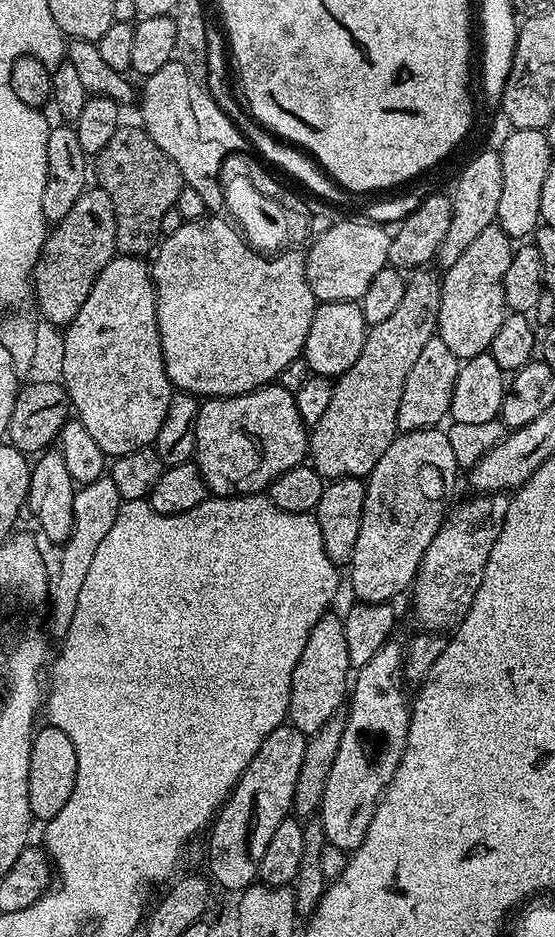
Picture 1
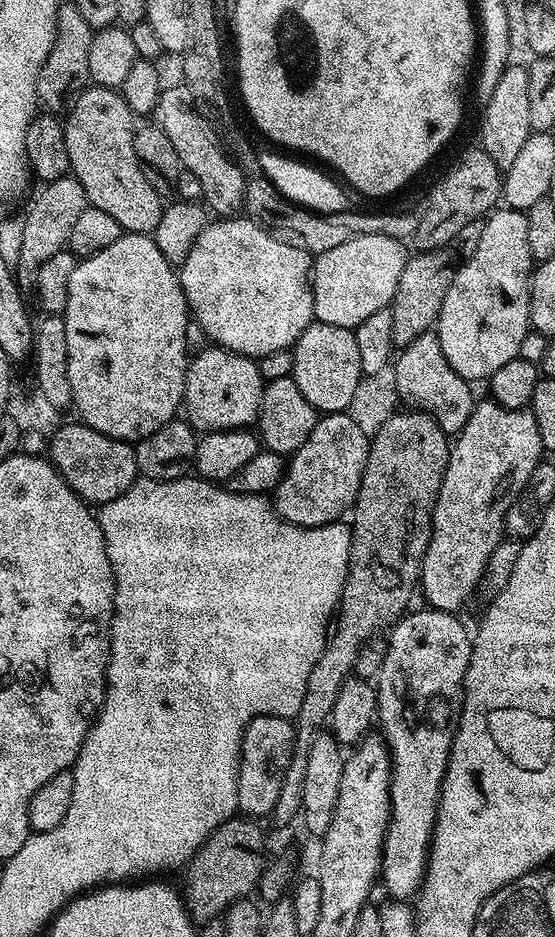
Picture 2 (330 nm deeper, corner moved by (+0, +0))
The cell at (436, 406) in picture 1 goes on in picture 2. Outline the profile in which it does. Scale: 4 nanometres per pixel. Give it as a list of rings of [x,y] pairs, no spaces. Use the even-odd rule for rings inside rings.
[[[435,331],[422,334],[405,348],[399,349],[394,367],[397,394],[404,404],[408,403],[405,405],[430,414],[430,418],[434,418],[434,422],[438,422],[438,426],[442,426],[446,433],[459,434],[464,429],[474,407],[473,385],[461,378],[450,362],[446,362],[446,354],[442,354],[442,346]]]

